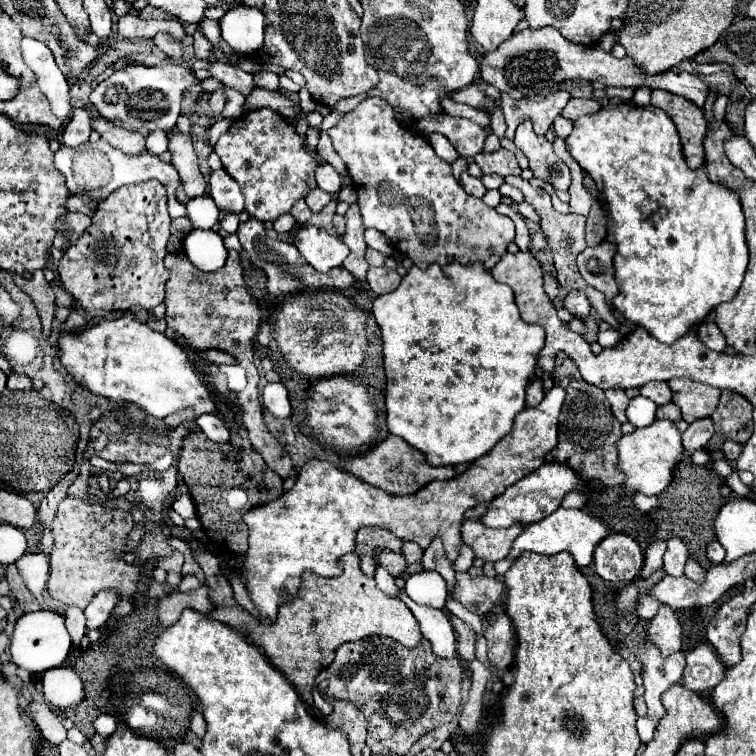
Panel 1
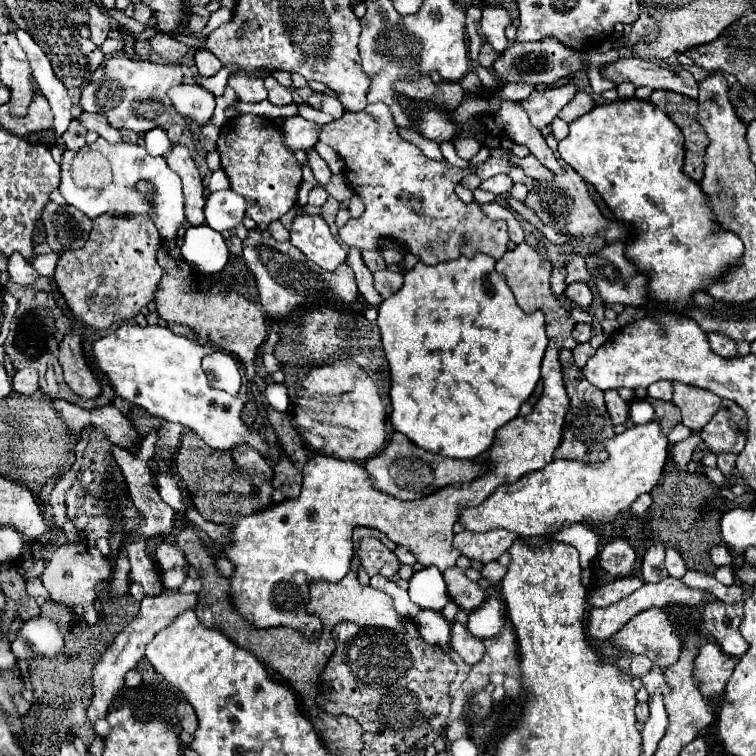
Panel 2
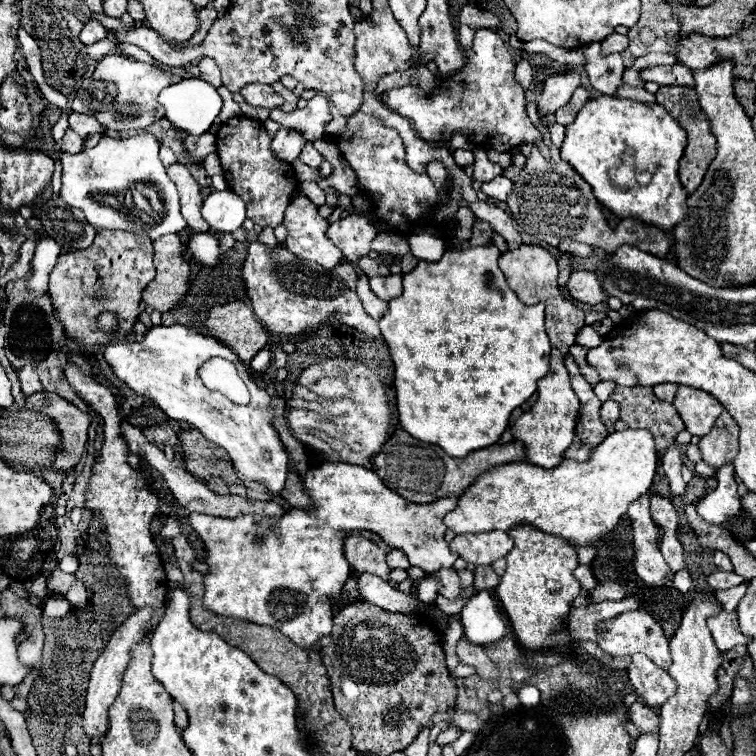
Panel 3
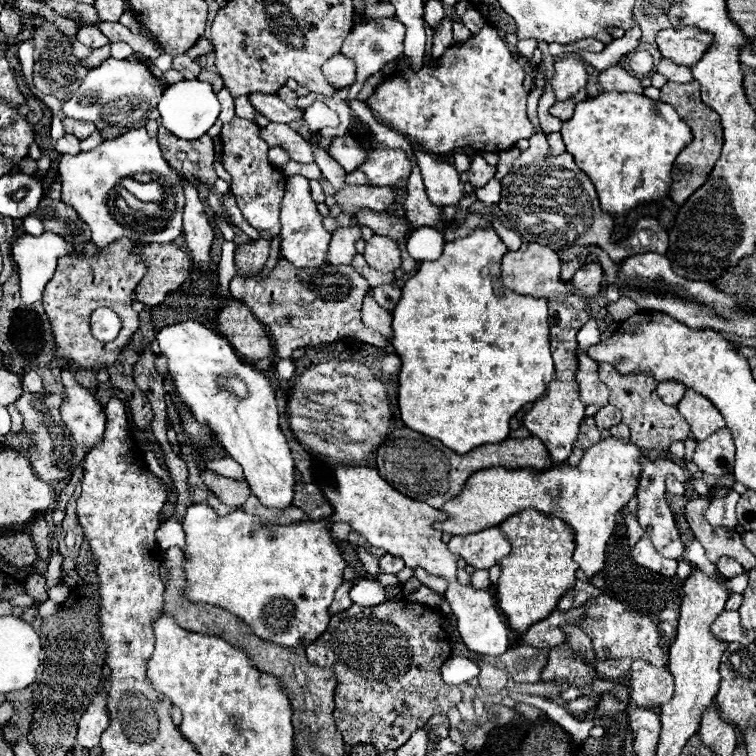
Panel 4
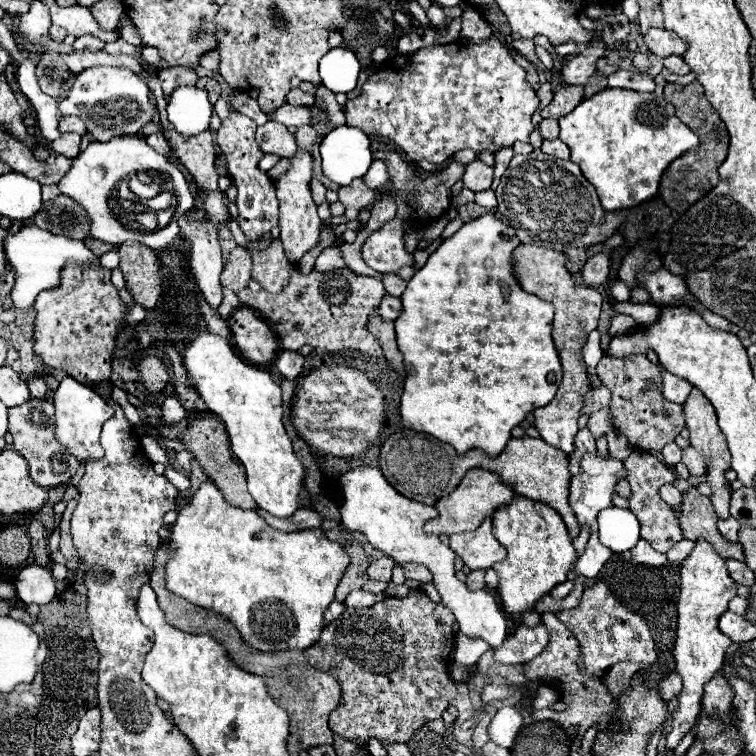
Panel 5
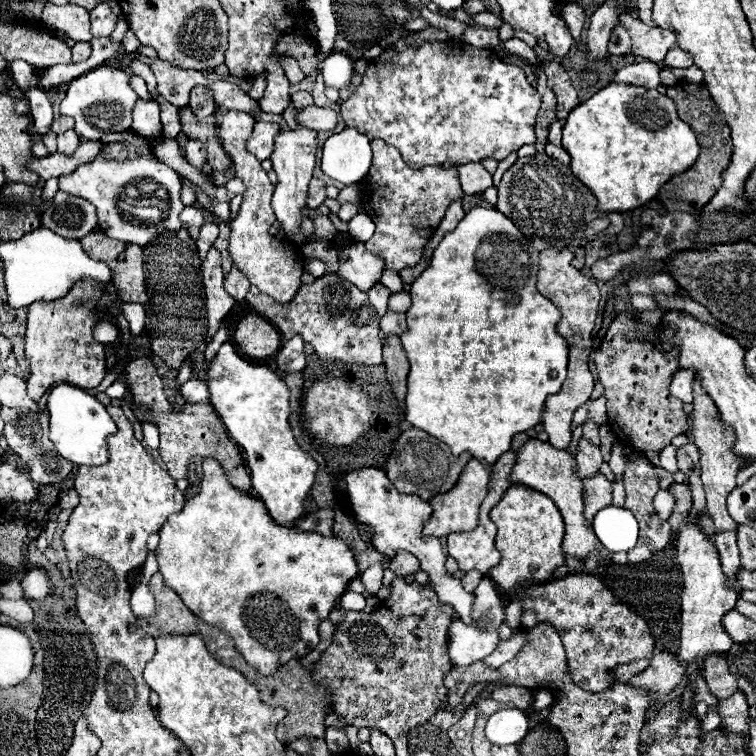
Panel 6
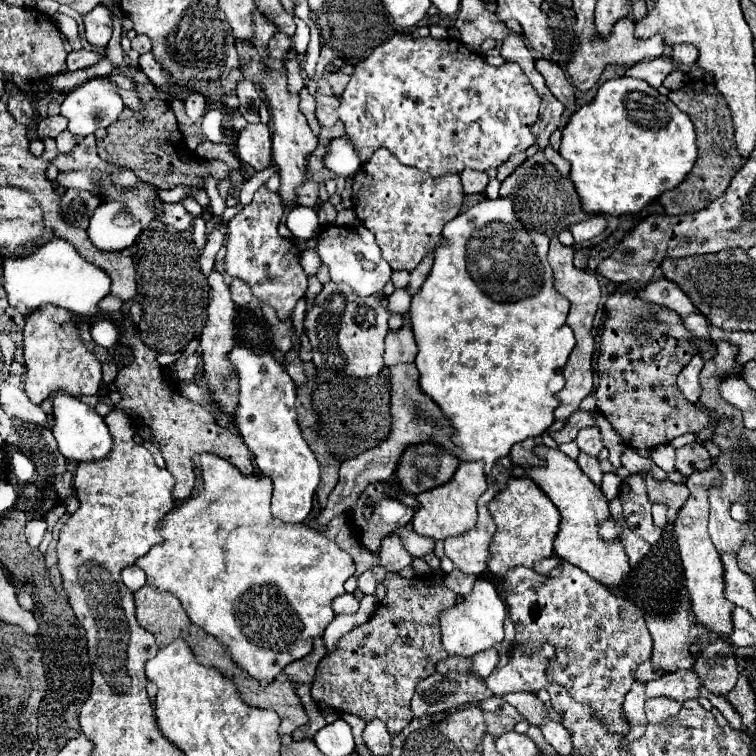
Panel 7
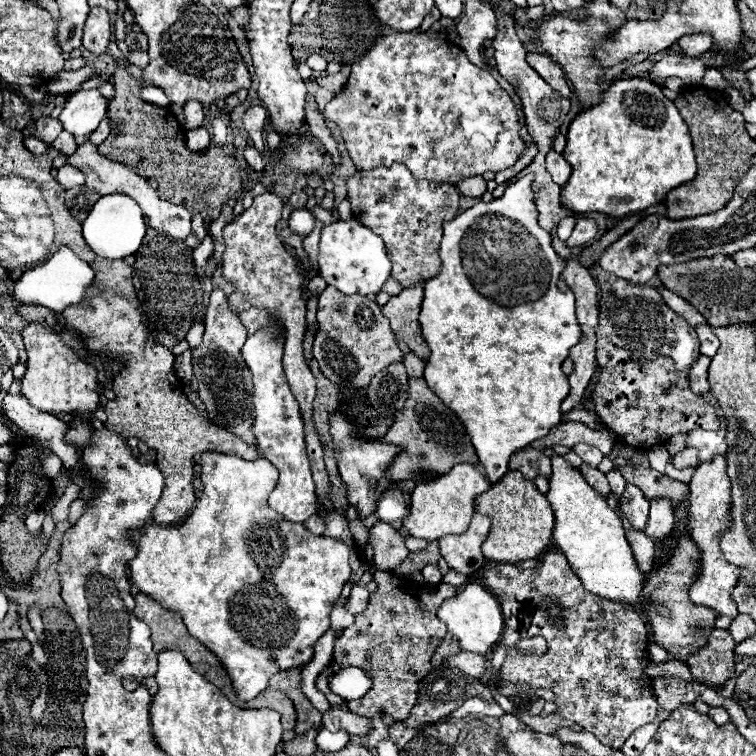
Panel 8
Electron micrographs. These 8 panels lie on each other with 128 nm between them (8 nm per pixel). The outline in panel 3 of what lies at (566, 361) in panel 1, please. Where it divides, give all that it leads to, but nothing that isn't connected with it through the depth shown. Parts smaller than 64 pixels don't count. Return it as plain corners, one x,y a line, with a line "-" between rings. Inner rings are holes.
570,354
566,356
566,368
570,372
572,390
576,392
576,396
580,400
580,416
578,416
578,422
576,422
574,442
564,452
564,458
584,462
584,460
588,460
592,448
598,446
608,436
608,428
600,422
602,402
592,392
592,386
578,372
578,366
576,366
576,362

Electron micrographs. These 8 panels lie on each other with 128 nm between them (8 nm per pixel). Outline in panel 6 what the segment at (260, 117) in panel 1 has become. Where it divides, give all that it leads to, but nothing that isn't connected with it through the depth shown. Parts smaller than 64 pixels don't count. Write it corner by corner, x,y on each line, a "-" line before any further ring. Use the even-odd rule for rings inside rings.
228,110
224,116
222,124
218,126
218,138
224,146
224,150
230,154
234,162
236,176
244,180
246,192
244,192
244,202
240,206
240,212
236,220
232,220
230,228
230,244
228,244
228,254
232,264
262,292
272,296
280,304
288,304
296,292
302,286
301,276
304,272
305,256
300,248
294,243
283,238
281,235
273,236
268,232
270,226
276,222
274,210
270,206
272,194
274,194
274,184
270,182
268,174
262,170
260,162
246,150
246,138
250,136
254,128
254,118
246,112
240,110

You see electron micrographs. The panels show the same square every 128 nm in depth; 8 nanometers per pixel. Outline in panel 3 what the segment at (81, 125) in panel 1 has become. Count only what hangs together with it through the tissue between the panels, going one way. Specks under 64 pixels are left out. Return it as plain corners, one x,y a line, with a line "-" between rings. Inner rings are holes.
68,128
66,134
64,134
64,138
62,138
60,150
62,150
62,152
68,152
68,154
76,154
76,152
84,150
84,142
82,142
82,138
80,138
76,132
72,132
72,130

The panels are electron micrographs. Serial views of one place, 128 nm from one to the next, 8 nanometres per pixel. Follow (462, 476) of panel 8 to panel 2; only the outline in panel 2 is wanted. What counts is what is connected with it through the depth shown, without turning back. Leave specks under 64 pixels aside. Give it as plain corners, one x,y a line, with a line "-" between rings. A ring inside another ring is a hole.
658,424
632,426
604,444
608,458
604,462
578,462
578,460
554,460
542,470
524,474
514,484
504,484
478,506
460,508
458,520
470,532
488,532
488,530
512,530
518,536
544,536
544,532
556,532
560,524
584,524
584,522
610,522
618,512
628,510
640,494
648,494
660,480
662,468
666,464
668,440
662,436

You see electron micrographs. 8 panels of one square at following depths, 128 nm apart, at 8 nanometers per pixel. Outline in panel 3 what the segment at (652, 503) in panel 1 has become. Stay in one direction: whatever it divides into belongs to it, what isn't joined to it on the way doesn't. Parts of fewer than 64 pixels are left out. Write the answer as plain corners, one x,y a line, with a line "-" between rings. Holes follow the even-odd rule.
644,494
630,504
628,514
632,520
634,568
646,584
672,586
674,572
668,568
659,550
659,528
648,514
650,496

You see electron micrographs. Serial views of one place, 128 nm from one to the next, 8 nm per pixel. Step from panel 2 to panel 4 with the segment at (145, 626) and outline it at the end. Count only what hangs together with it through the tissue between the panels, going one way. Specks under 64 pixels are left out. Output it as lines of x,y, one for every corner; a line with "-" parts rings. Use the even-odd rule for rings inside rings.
104,680
98,686
98,694
92,698
90,706
86,708
84,716
80,718
78,724
78,746
92,750
94,746
100,744
100,734
108,728
110,718
108,718
108,710
106,710
106,692
104,692

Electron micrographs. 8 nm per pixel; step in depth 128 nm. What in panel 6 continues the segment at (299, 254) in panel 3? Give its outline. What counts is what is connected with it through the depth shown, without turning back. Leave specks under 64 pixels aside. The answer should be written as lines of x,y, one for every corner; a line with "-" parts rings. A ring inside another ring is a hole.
302,124
296,126
296,130
292,128
280,128
278,136
276,136
276,148
270,156
274,170
278,174
278,184
276,184
276,192
272,196
272,206
276,212
276,218
282,222
282,230
286,234
300,230
300,224
304,220
302,216
302,208
306,208
306,196
308,196
308,182
312,178
312,170
316,164
316,132
312,132
310,128
302,128

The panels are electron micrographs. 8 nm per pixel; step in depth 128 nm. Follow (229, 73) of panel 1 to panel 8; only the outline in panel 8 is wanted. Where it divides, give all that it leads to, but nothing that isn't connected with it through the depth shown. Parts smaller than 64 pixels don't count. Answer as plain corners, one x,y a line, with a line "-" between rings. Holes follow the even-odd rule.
394,32
390,36
382,36
380,40
376,40
376,44
368,50
368,54
352,64
352,74
344,86
344,90
332,98
326,108
324,108
324,116
332,122
338,124
338,128
342,130
348,154
354,162
354,166
358,170
372,170
376,166
384,166
384,164
404,164
414,176
416,180
432,180
432,182
448,182
448,184
458,184
460,180
468,178
468,176
480,176
484,172
498,172
498,170
506,170
512,164
516,164
516,160
520,158
520,154
524,152
524,140
520,138
520,122
518,122
518,108
516,104
510,100
508,92
500,88
500,84
494,80
494,76
486,70
486,68
478,68
474,66
466,54
462,52
460,46
452,44
444,38
430,38
426,34
412,34
412,32

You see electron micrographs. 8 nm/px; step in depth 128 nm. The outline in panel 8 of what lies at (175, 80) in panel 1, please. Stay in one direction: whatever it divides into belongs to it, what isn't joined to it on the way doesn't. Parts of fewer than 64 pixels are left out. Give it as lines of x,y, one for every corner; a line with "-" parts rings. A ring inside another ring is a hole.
96,88
80,90
68,100
58,120
62,122
66,132
74,136
88,136
102,122
106,108
108,100

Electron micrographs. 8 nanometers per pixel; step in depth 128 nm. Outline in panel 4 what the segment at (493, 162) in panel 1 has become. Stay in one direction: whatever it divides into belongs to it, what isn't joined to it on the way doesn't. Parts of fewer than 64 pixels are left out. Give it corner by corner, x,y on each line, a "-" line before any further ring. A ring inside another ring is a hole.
474,156
472,158
472,164
470,164
470,170
468,170
468,182
474,186
474,188
482,188
486,186
486,182
490,182
496,174
496,166
490,166
486,164
486,160
482,156

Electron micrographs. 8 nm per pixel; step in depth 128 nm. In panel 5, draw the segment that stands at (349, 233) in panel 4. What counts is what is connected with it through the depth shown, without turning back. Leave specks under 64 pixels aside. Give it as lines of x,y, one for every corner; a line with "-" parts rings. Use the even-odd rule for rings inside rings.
330,246
330,248
326,248
326,250
316,258
314,270
316,270
316,272
328,272
328,270
336,270
336,268
344,268
344,260
342,260
342,256
340,256
338,246

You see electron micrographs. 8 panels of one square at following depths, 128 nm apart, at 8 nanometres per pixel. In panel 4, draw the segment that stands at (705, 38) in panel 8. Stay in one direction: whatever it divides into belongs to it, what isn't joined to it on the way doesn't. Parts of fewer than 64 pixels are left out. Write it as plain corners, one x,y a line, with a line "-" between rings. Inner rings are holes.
662,58
662,60
660,60
658,72
664,74
670,82
690,82
690,80
692,80
692,72
690,72
688,66
674,64
674,62
668,60
668,58

